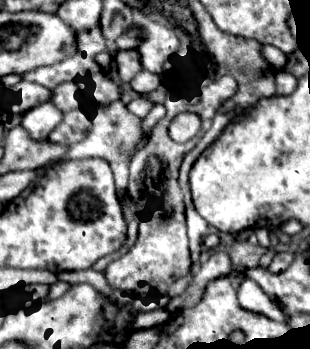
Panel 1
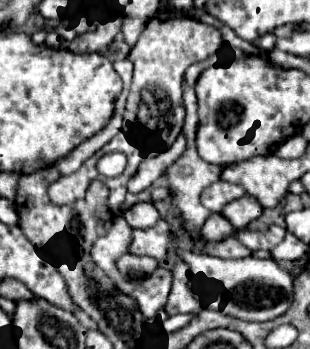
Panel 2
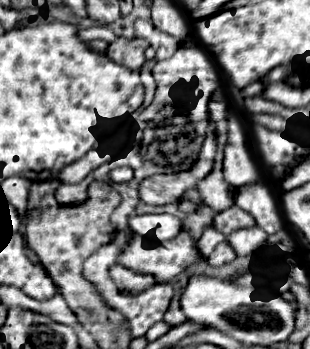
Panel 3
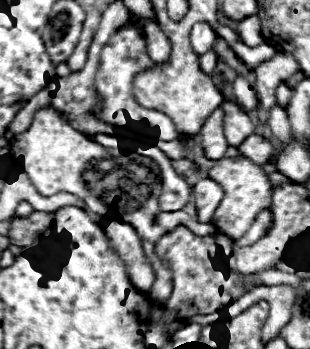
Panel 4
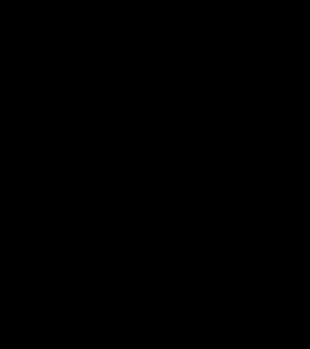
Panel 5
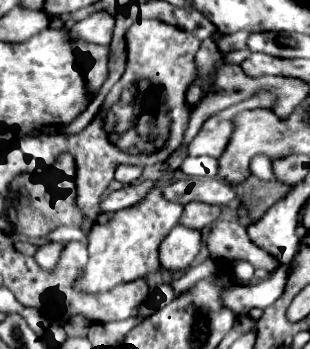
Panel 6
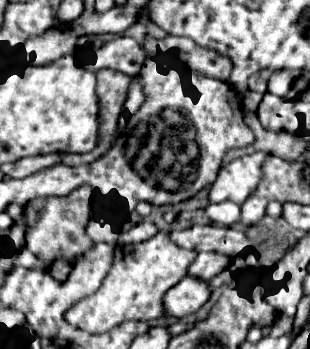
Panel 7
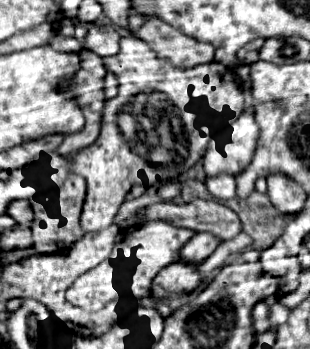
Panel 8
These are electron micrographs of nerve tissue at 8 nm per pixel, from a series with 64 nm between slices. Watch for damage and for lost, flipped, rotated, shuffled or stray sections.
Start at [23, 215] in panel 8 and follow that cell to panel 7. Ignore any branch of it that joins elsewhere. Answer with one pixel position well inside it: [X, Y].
[16, 212]

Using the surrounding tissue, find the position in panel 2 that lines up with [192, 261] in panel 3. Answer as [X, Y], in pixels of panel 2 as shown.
[183, 244]

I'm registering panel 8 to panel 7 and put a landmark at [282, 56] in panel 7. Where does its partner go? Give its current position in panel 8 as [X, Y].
[270, 28]

